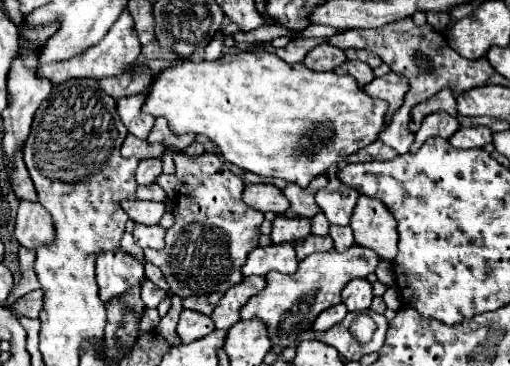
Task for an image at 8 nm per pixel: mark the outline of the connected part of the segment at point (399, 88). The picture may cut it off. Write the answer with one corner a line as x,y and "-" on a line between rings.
389,72
387,76
383,78
375,78
373,82
369,82
365,88
363,88
371,98
379,98
379,100
385,100
389,102
389,112
385,116
385,120
389,122
391,116
401,108
403,104
403,98
409,90
409,82
405,76
401,74
395,74
395,72

